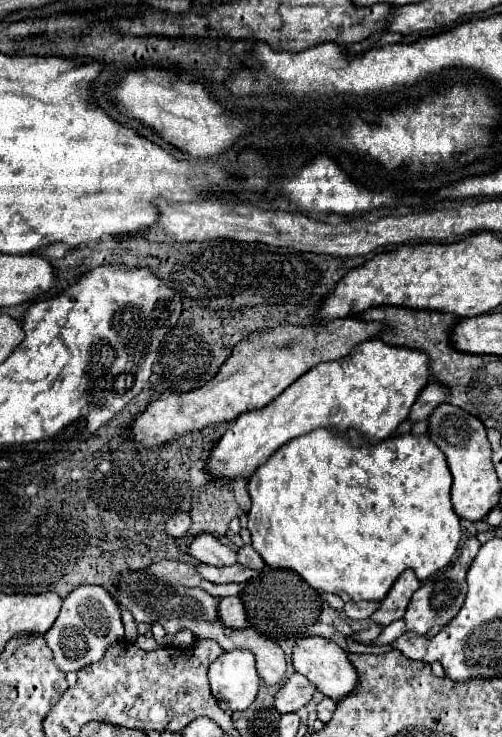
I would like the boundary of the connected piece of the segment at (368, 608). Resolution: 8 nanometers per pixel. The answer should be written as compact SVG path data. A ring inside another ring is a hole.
M347 602L343 612L351 620L363 620L363 618L369 618L377 608L379 608L379 602L357 602L357 604Z

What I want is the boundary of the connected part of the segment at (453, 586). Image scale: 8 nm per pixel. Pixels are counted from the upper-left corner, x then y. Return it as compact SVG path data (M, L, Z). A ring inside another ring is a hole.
M475 536L467 538L463 548L461 548L461 554L459 558L445 570L433 574L429 580L425 580L421 584L421 588L413 594L413 600L405 612L405 624L407 624L407 630L415 630L417 634L427 634L433 626L445 626L449 620L453 620L457 616L457 612L461 610L463 606L463 600L465 600L465 594L467 594L467 584L465 584L465 572L471 564L471 560L475 558L477 550L479 550L479 540Z

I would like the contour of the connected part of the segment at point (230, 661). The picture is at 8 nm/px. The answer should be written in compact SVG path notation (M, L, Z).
M249 650L223 652L209 668L211 692L233 712L247 710L257 696L261 678L255 670L255 656Z

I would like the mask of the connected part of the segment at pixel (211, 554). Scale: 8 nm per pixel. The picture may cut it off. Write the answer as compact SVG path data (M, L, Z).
M201 534L189 544L189 556L195 558L197 562L203 564L213 564L213 566L231 566L237 562L235 552L221 544L215 536L211 534Z

